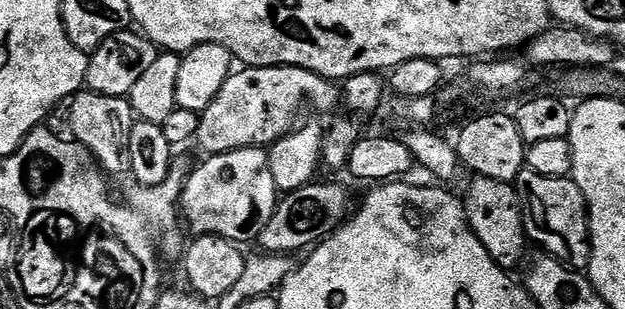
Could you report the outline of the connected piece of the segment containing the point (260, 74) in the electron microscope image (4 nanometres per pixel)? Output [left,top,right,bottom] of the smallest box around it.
[194,66,341,156]

